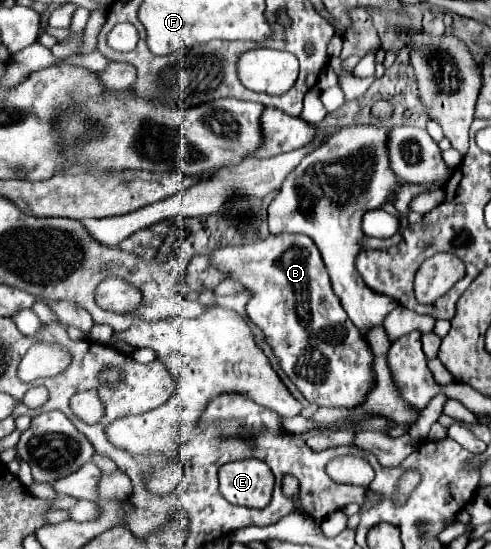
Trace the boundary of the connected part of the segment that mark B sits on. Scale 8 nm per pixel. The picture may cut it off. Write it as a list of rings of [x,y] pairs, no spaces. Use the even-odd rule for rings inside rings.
[[[279,234],[251,246],[219,248],[211,264],[253,292],[246,316],[263,330],[281,368],[311,404],[357,408],[367,400],[375,386],[373,350],[335,296],[323,258],[309,236]]]

